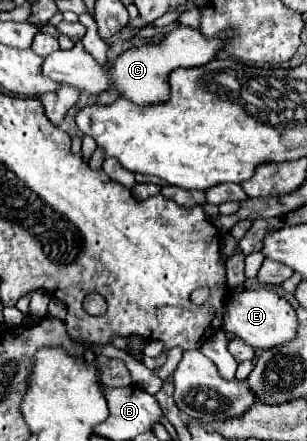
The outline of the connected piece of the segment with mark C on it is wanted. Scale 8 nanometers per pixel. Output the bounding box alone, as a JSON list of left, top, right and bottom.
[43,24,221,106]

